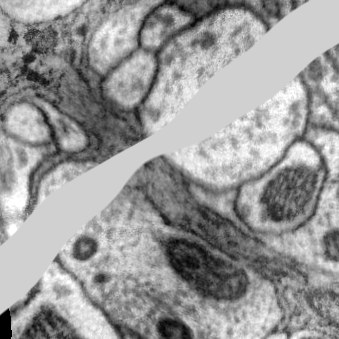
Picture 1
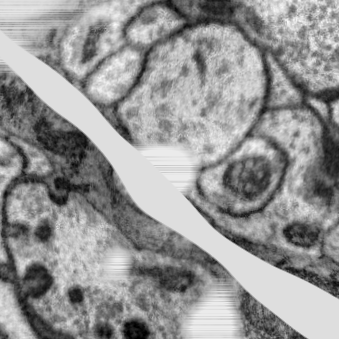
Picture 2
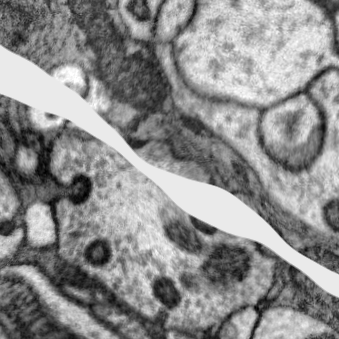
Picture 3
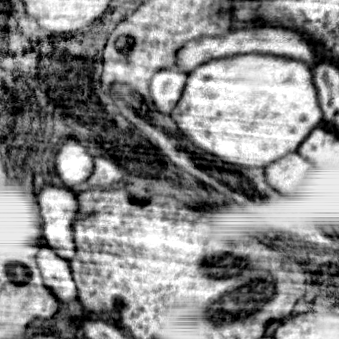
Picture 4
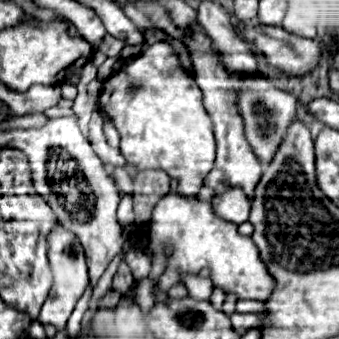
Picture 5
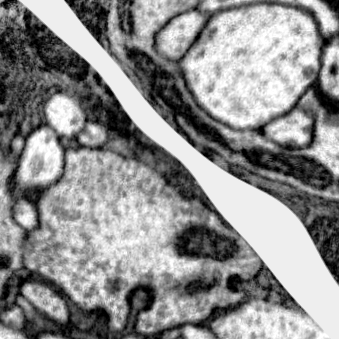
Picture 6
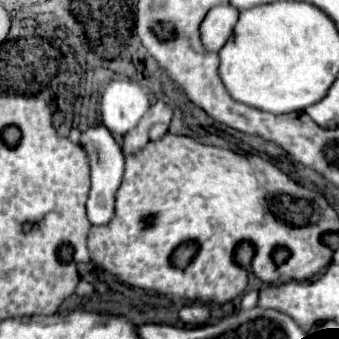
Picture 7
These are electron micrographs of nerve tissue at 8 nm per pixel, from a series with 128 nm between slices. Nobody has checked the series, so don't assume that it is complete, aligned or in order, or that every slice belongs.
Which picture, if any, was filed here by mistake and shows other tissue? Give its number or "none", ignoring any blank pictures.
5

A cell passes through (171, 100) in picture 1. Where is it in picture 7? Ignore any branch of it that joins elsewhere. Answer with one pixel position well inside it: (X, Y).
(283, 57)

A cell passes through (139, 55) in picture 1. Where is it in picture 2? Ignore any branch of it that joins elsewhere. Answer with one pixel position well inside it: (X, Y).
(112, 81)

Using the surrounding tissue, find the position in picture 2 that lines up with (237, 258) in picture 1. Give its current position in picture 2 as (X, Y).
(163, 256)

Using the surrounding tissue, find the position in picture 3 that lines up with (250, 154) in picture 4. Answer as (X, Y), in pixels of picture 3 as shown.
(267, 92)

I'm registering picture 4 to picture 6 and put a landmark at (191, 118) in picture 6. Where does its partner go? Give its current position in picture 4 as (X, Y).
(208, 162)

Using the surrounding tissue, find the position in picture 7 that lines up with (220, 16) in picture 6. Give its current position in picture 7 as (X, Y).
(236, 11)

